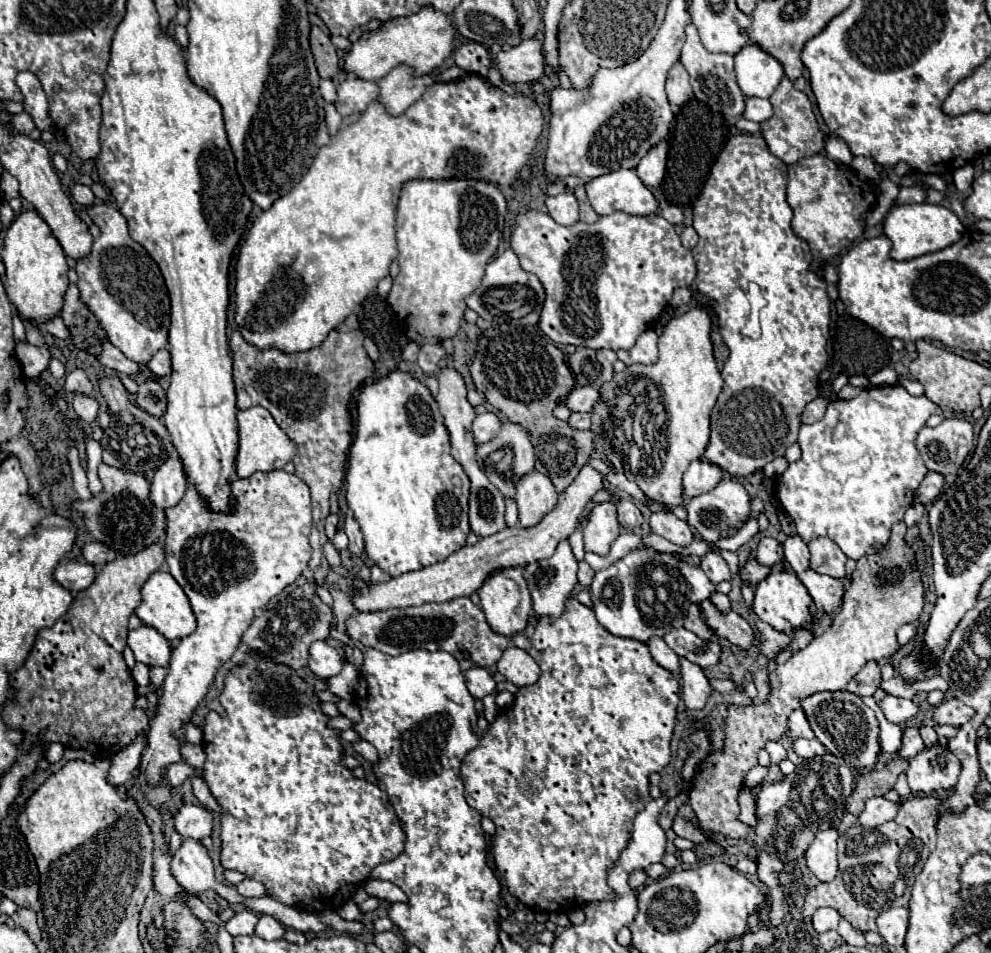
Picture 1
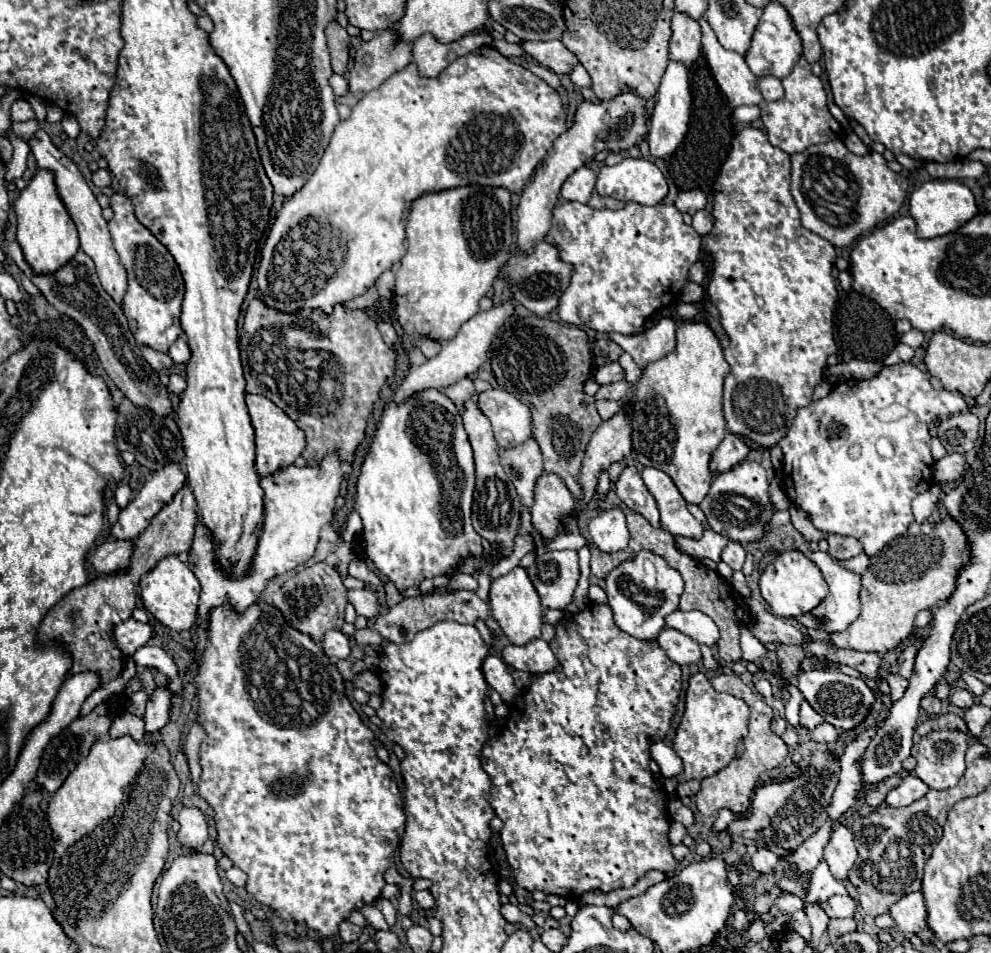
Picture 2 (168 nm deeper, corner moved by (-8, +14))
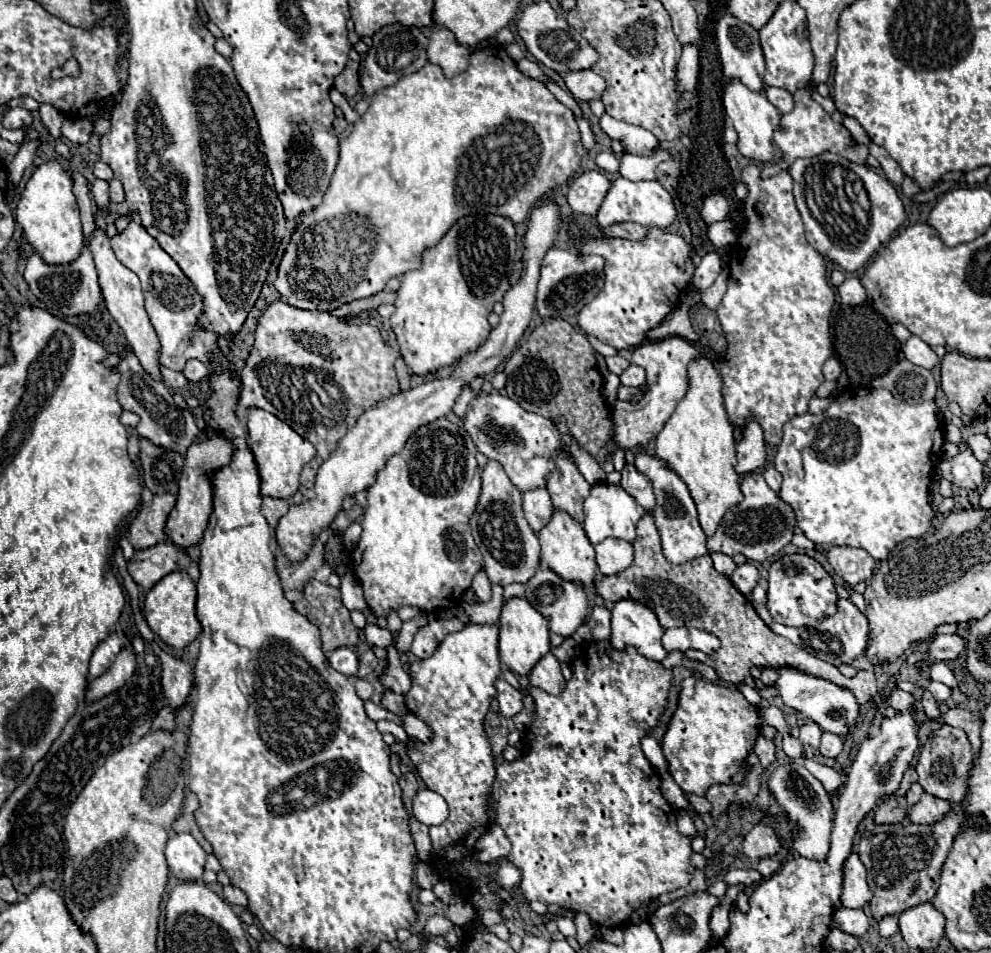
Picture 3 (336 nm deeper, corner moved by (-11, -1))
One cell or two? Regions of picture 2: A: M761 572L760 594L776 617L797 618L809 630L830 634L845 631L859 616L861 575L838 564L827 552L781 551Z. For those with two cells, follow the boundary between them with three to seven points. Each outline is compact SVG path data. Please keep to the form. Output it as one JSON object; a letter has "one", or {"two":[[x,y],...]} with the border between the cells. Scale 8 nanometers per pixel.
{"A":{"two":[[806,554],[822,575],[828,588],[828,594],[810,611],[797,618]]}}

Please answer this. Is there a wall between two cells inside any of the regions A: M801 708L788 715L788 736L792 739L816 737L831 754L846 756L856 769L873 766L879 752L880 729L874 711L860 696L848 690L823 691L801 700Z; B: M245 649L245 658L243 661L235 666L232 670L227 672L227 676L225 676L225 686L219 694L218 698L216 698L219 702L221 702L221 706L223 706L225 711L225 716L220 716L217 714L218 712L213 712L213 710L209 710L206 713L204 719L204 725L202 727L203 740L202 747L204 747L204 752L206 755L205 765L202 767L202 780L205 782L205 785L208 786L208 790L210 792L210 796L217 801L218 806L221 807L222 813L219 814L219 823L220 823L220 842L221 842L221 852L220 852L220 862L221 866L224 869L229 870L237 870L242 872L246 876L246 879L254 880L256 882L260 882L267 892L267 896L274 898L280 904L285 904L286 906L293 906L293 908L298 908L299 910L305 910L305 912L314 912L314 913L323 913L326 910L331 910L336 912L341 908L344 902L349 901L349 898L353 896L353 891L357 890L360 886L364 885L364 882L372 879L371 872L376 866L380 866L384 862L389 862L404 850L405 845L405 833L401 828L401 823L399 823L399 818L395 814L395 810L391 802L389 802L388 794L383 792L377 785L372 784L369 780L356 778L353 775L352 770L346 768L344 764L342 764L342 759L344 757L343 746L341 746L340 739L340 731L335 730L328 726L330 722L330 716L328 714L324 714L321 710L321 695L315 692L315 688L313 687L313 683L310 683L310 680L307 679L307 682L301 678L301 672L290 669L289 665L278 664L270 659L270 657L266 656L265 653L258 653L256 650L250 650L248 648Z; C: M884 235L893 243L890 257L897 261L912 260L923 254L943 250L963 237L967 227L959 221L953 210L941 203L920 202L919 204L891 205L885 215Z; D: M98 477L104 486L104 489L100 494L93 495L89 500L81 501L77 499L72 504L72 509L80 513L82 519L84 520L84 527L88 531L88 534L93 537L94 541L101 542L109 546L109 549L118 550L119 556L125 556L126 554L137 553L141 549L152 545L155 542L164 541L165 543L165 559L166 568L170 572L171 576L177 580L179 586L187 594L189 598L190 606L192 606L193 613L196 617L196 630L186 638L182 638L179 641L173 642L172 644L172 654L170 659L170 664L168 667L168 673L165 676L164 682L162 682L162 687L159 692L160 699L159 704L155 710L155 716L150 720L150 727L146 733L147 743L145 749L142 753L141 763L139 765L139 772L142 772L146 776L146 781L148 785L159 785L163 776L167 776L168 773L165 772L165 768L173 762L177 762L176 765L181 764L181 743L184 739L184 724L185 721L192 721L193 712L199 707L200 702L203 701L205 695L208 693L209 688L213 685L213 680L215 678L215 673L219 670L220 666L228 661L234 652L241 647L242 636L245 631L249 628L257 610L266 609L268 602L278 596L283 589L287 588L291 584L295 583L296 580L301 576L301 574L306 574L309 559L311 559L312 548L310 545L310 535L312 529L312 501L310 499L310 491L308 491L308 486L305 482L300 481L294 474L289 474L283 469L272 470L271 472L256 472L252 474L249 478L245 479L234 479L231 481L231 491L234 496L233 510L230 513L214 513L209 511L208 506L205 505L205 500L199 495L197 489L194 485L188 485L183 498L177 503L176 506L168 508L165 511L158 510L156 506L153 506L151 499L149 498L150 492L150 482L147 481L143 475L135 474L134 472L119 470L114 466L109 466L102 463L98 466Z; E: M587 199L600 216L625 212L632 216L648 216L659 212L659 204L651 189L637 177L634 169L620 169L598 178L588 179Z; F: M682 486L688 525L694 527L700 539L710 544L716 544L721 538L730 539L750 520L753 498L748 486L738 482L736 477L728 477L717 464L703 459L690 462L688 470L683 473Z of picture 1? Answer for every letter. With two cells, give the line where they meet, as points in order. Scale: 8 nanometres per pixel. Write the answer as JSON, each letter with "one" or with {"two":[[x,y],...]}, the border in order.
{"A":{"two":[[801,707],[808,722],[815,736]]},"B":"one","C":"one","D":{"two":[[164,511],[165,535],[163,539]]},"E":"one","F":{"two":[[726,475],[709,491],[685,498]]}}

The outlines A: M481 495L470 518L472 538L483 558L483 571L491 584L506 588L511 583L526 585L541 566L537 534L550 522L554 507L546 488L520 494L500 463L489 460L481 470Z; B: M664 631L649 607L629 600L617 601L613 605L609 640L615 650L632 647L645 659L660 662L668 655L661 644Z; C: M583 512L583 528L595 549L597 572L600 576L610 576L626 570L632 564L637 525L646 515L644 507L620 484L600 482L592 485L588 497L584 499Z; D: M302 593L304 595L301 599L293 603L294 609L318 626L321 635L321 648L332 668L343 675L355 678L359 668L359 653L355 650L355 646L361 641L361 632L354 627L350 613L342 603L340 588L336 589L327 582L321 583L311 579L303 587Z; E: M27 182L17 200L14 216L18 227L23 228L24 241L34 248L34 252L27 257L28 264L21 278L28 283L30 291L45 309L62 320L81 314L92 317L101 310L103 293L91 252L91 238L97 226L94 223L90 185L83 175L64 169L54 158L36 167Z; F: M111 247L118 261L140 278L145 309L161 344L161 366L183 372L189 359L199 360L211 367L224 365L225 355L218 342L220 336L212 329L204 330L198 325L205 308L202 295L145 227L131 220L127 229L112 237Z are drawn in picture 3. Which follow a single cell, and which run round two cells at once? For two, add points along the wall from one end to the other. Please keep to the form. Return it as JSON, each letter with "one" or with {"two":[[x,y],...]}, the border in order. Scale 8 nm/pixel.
{"A":{"two":[[521,494],[522,512],[525,520],[537,533]]},"B":"one","C":{"two":[[633,543],[622,538],[608,537],[594,546]]},"D":{"two":[[354,649],[352,647],[339,646],[325,654]]},"E":{"two":[[71,172],[72,192],[83,234],[79,254],[70,262],[48,263],[34,252]]},"F":"one"}

